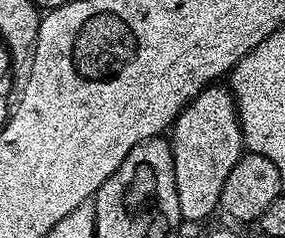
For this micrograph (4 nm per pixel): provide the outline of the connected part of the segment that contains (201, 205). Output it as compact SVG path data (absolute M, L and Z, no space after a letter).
M208 86L198 92L169 129L177 206L181 206L181 214L187 222L194 216L211 216L217 212L221 186L225 186L229 170L237 166L239 157L245 152L235 97L226 87L219 87L223 86Z

